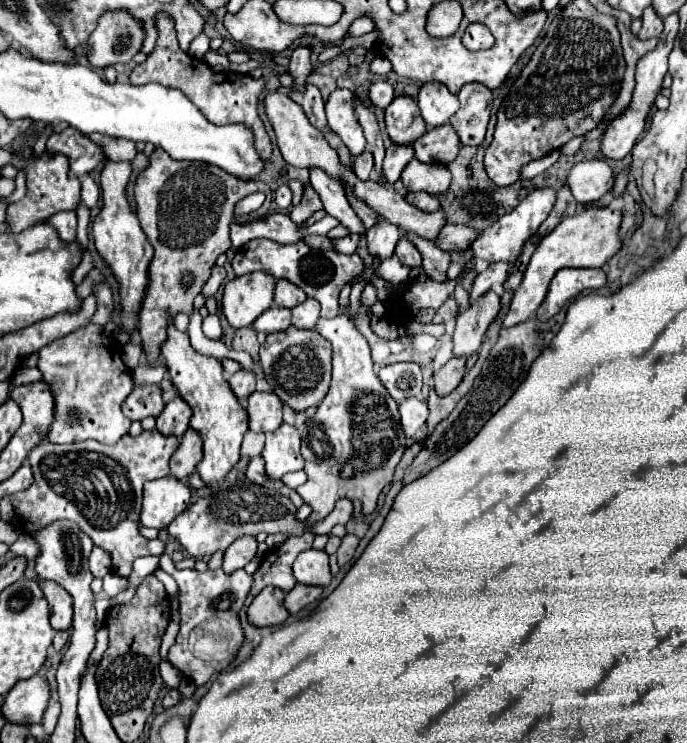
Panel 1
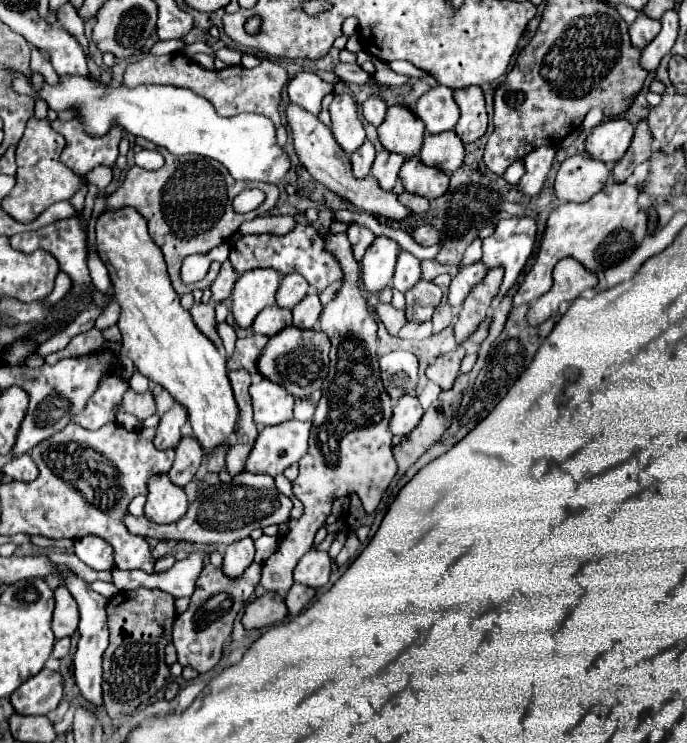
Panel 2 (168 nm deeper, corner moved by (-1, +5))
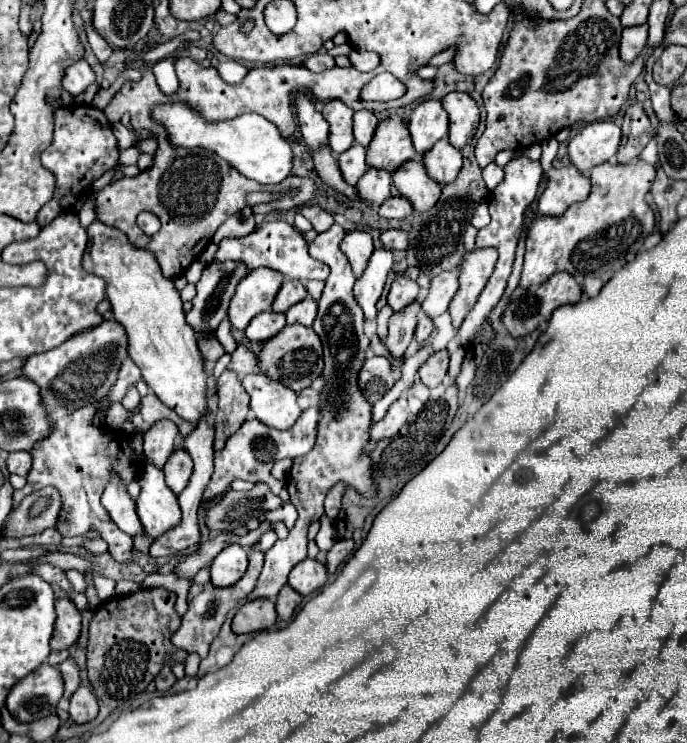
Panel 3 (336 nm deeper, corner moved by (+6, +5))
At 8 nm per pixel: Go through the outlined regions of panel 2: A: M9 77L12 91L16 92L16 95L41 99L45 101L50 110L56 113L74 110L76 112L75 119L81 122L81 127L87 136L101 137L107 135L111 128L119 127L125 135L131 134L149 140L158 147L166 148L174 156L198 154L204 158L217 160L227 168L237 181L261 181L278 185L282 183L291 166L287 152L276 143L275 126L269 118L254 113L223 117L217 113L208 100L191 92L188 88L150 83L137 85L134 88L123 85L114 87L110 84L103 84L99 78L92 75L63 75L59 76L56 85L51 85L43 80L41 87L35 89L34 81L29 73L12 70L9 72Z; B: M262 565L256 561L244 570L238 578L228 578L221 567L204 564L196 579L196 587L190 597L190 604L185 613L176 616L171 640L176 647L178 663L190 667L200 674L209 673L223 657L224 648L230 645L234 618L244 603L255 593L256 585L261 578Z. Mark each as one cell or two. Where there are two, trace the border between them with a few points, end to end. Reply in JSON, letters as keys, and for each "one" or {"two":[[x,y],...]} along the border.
{"A":"one","B":"one"}

